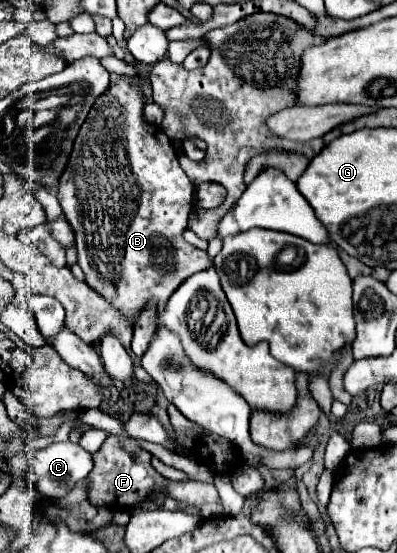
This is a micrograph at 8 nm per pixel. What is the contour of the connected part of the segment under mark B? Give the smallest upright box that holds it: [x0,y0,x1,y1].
[58,77,212,327]

